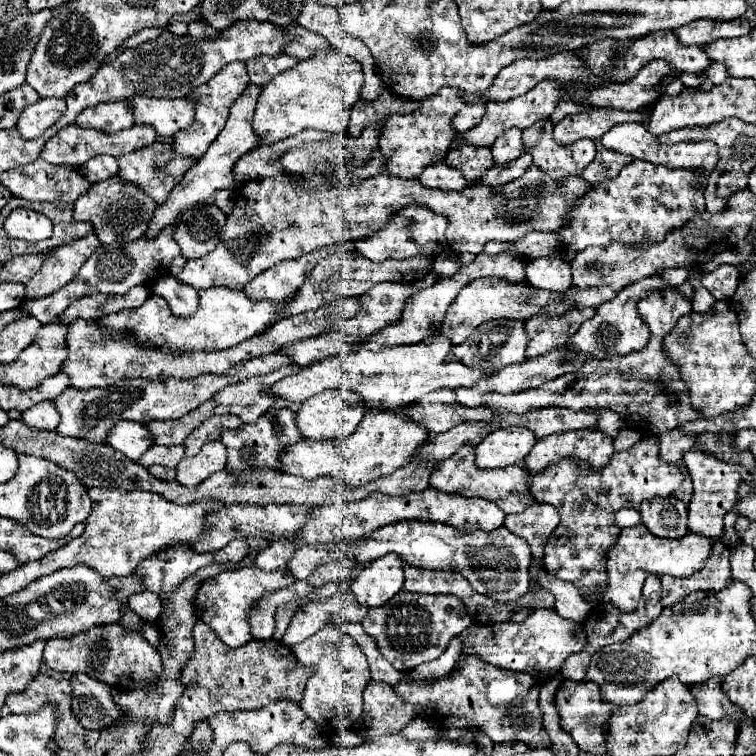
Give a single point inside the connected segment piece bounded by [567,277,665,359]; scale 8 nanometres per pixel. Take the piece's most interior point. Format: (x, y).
(616, 329)

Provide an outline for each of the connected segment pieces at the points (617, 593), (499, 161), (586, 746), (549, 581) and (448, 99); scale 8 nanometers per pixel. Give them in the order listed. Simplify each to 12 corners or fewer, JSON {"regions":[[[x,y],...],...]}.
{"regions":[[[623,529],[601,601],[633,611],[649,575],[691,577],[713,541]],[[509,129],[495,141],[493,161],[505,165],[523,153],[521,131]],[[563,681],[555,705],[581,751],[605,755],[617,711],[595,683]],[[539,573],[535,581],[553,593],[563,619],[583,623],[591,605],[573,583]],[[443,87],[381,129],[385,173],[415,179],[443,161],[461,91]]]}

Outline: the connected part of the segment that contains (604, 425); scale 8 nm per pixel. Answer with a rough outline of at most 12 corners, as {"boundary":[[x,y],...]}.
{"boundary":[[599,409],[599,431],[617,437],[619,415],[611,409]]}

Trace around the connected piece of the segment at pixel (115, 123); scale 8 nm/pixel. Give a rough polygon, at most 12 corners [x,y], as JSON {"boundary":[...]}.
{"boundary":[[123,101],[81,111],[75,125],[115,133],[133,127]]}

